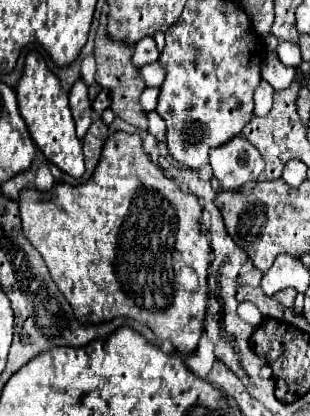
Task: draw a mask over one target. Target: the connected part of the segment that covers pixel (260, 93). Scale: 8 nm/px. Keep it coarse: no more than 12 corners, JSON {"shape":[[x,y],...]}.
{"shape":[[266,80],[254,92],[254,114],[266,116],[274,88]]}

